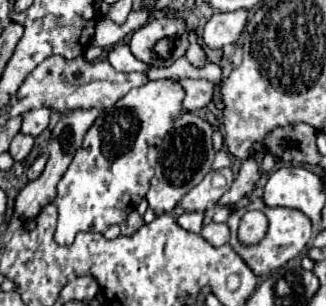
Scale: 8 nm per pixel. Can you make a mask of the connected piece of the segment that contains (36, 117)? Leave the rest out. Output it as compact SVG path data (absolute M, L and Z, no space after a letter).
M48 107L28 111L22 115L22 133L38 137L48 127L48 123L50 123L50 109Z

